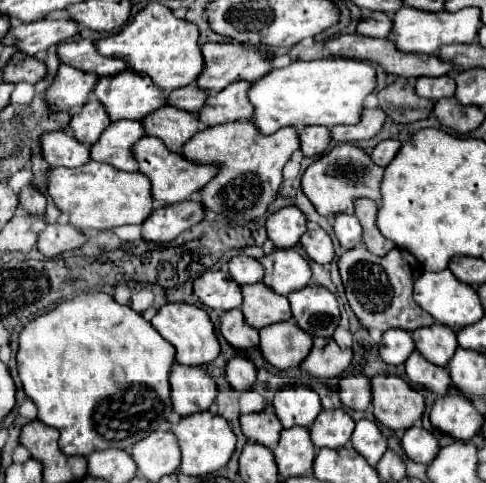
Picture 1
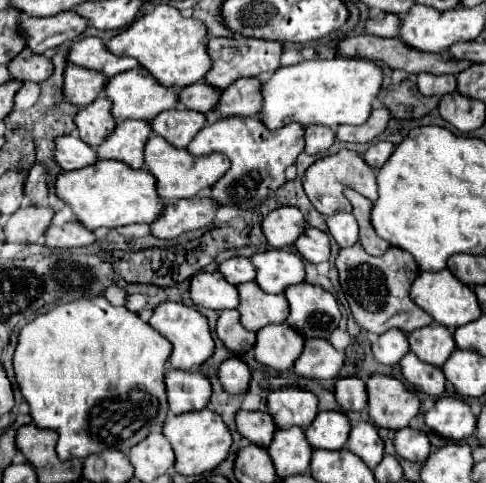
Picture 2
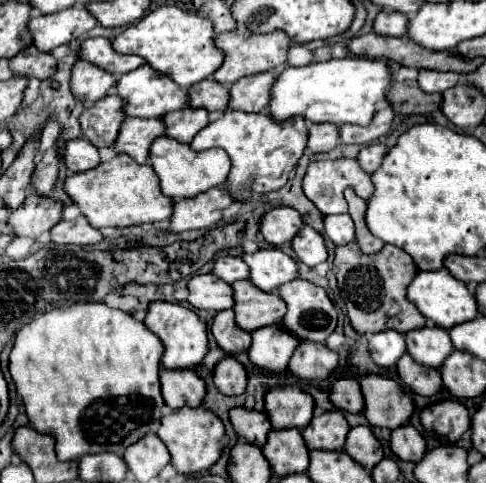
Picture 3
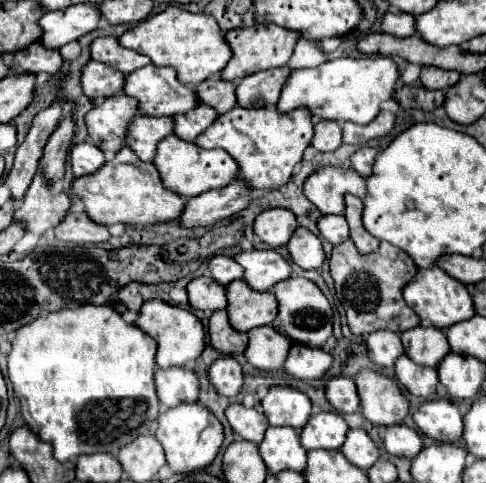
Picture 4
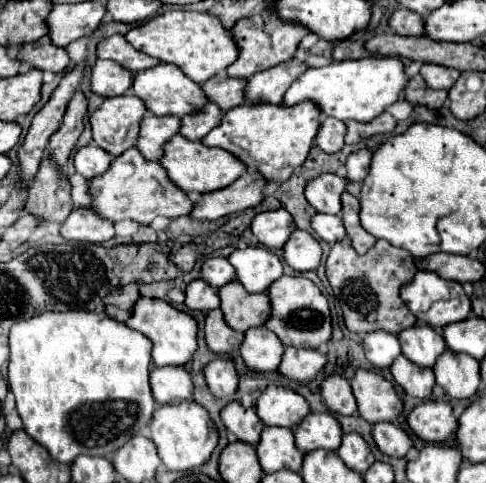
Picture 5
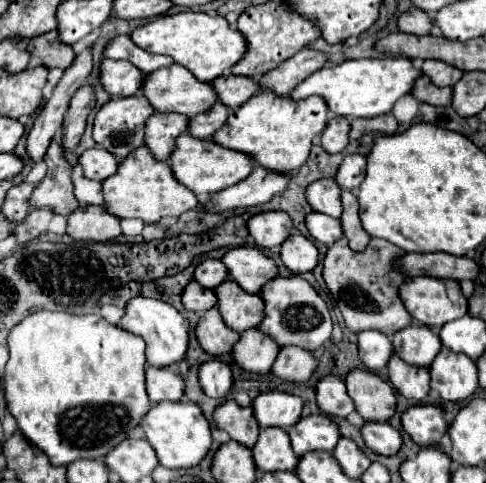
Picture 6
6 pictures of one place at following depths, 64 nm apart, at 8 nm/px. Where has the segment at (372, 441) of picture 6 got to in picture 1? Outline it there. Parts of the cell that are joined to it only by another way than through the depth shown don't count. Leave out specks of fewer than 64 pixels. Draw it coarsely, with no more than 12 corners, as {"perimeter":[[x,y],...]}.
{"perimeter":[[412,426],[402,436],[410,460],[430,464],[440,446],[432,432]]}

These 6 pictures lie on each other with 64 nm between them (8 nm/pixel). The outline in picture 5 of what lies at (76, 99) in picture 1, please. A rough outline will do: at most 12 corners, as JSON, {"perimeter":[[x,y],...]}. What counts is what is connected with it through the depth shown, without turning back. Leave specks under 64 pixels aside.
{"perimeter":[[96,60],[90,88],[102,98],[122,96],[132,72],[108,60]]}

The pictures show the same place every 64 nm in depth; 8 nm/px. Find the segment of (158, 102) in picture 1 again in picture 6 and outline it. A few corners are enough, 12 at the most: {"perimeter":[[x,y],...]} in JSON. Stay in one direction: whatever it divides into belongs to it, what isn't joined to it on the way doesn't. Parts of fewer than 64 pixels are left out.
{"perimeter":[[180,64],[146,74],[156,112],[194,116],[216,102],[212,86]]}

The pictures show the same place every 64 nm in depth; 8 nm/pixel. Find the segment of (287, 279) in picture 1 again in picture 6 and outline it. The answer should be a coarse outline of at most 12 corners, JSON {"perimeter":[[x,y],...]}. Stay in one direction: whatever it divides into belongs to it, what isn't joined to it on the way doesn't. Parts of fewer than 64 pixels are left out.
{"perimeter":[[258,248],[224,254],[230,280],[246,292],[278,276],[276,262]]}

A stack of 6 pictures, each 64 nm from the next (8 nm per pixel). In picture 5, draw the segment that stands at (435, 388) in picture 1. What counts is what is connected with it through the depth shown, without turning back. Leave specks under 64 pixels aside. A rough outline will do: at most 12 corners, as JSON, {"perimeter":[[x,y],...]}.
{"perimeter":[[406,356],[390,366],[394,380],[414,398],[428,398],[436,384],[432,368]]}

